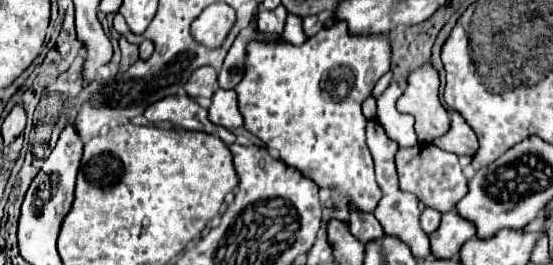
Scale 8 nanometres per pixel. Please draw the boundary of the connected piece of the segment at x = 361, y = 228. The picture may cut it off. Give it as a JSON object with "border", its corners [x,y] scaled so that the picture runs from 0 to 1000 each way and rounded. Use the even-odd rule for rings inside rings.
{"border":[[[640,796],[633,811],[633,872],[658,925],[662,925],[662,909],[676,909],[676,894],[694,894],[694,872],[691,872],[684,826],[676,811],[669,811],[669,804]]]}

